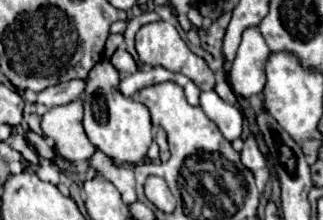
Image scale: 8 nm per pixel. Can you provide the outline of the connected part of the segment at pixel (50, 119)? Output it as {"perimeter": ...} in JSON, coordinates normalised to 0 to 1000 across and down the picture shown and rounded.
{"perimeter":[[[248,455],[155,491],[130,536],[130,600],[167,636],[173,691],[204,727],[266,736],[297,691],[254,582]]]}

